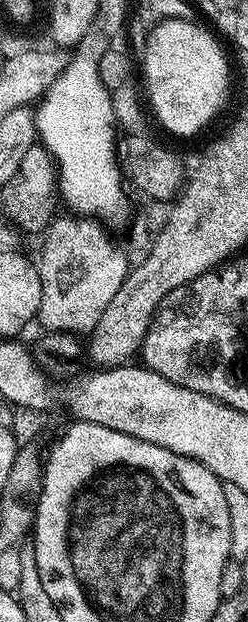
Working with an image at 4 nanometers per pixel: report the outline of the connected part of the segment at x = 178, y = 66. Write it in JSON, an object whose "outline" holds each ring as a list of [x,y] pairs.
{"outline":[[[188,17],[162,18],[150,31],[143,53],[145,86],[157,118],[173,134],[189,138],[217,114],[229,90],[229,62],[209,30]]]}

